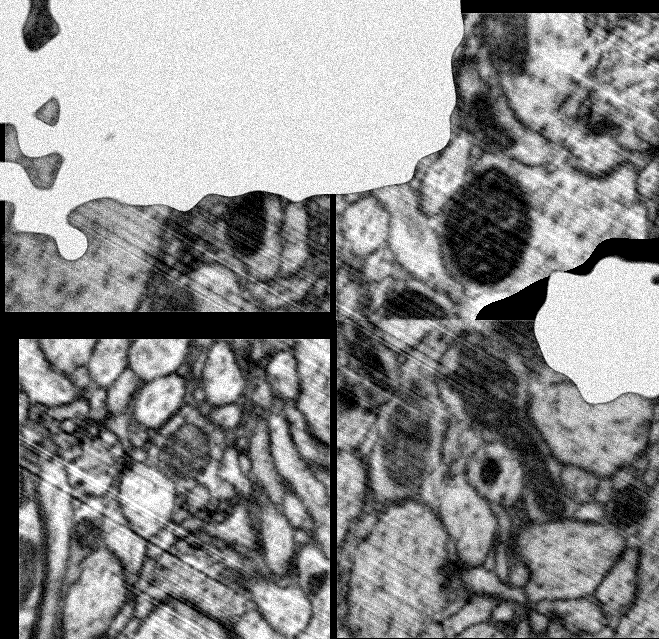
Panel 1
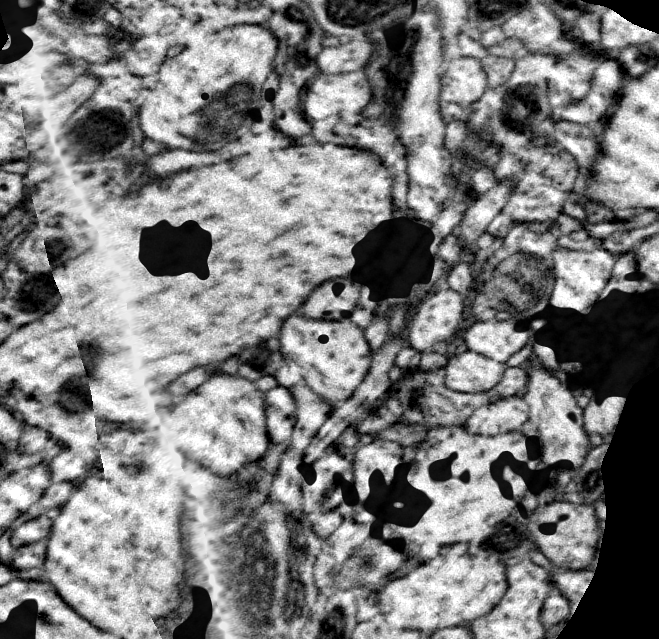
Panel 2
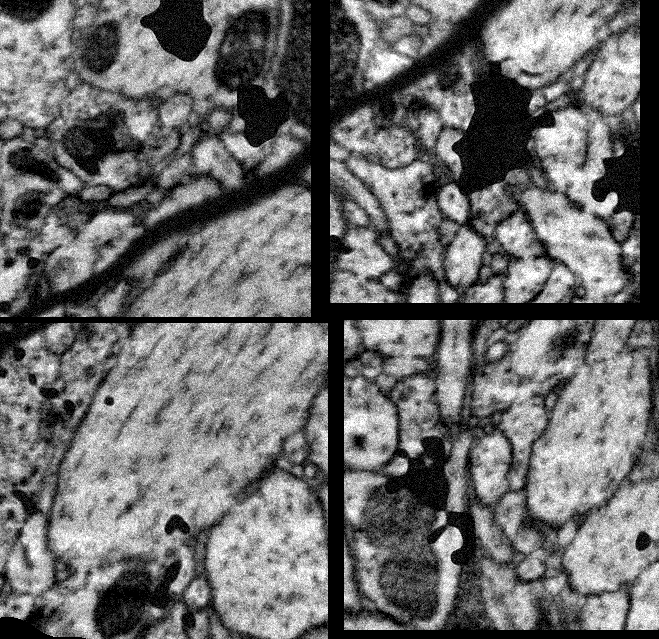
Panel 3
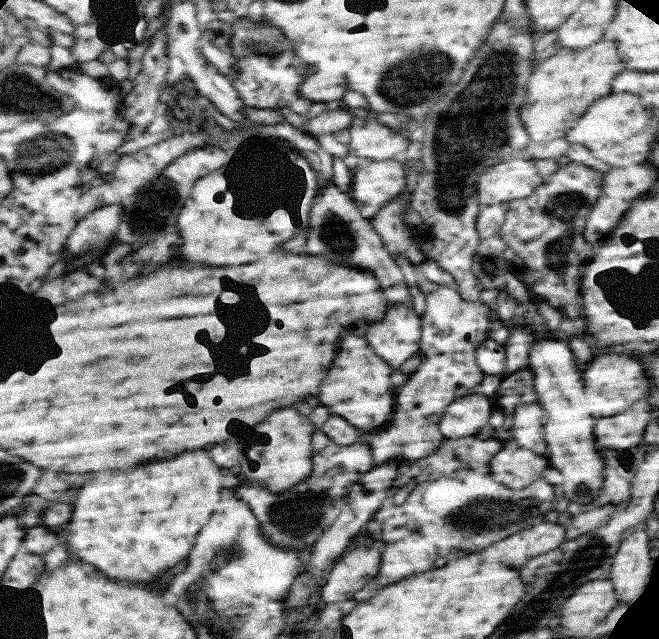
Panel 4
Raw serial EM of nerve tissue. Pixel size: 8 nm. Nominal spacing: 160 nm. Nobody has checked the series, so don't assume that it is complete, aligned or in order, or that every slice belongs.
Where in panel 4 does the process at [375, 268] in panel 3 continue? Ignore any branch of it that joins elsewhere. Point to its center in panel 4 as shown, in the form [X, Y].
[396, 338]

